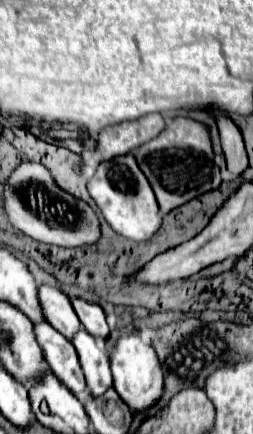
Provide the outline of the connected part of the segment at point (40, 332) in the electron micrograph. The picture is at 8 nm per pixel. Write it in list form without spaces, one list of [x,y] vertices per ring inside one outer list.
[[[46,321],[34,323],[34,335],[38,345],[42,347],[46,363],[56,373],[56,377],[60,377],[60,381],[64,381],[64,385],[68,385],[72,393],[82,393],[86,381],[72,343],[64,335],[56,333],[56,329],[52,329],[52,325],[48,325]]]

